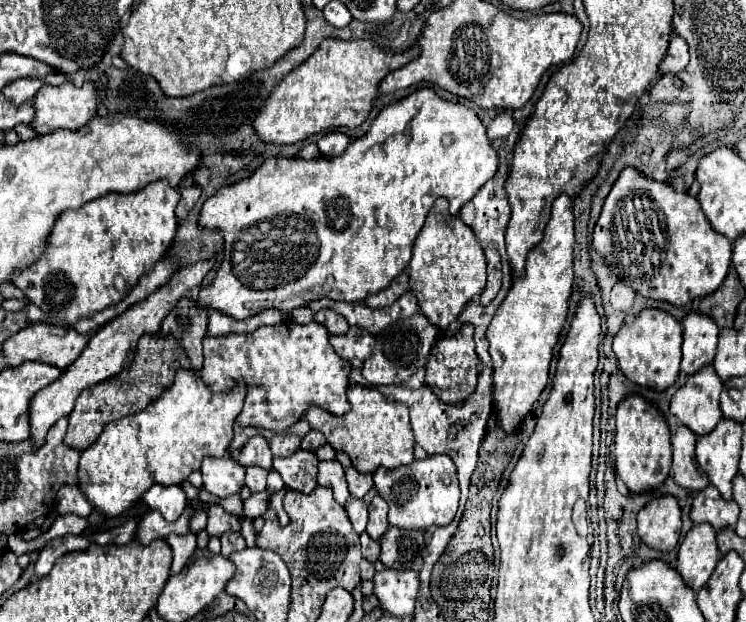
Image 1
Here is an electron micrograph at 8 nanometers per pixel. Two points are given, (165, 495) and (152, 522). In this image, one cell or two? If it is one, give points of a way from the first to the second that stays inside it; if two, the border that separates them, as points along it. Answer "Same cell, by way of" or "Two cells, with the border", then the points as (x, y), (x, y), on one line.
Two cells, with the border (151, 510), (158, 511), (168, 522), (175, 522), (182, 515), (182, 512), (187, 508), (187, 503), (190, 502)

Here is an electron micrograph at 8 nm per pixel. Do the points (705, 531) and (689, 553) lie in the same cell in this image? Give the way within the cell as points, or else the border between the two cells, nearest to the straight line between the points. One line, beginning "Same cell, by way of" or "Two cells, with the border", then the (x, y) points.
Same cell, by way of (691, 554)

